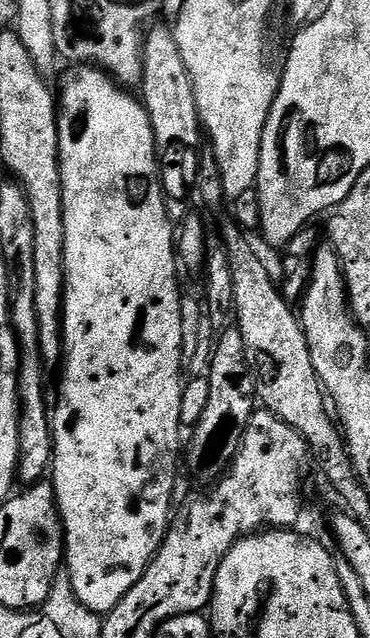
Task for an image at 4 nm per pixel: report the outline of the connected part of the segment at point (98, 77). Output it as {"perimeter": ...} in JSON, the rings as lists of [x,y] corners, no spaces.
{"perimeter":[[[73,65],[68,68],[70,71],[61,79],[61,95],[56,96],[57,101],[57,132],[59,133],[59,161],[61,162],[61,188],[63,189],[63,229],[65,230],[65,309],[63,312],[63,368],[65,367],[65,380],[61,383],[61,388],[57,391],[57,407],[52,408],[51,422],[53,424],[53,462],[51,464],[51,484],[56,495],[57,510],[60,511],[61,522],[64,528],[64,566],[71,577],[71,585],[75,589],[75,597],[79,597],[79,601],[87,609],[98,613],[108,613],[111,609],[115,609],[115,605],[119,605],[119,601],[131,590],[139,581],[139,577],[143,577],[143,573],[149,567],[157,550],[161,547],[161,542],[165,540],[166,531],[170,530],[171,518],[169,519],[169,510],[173,507],[173,486],[177,483],[177,454],[182,454],[183,443],[181,447],[181,434],[183,428],[181,426],[181,418],[179,417],[179,405],[181,404],[181,389],[183,386],[183,378],[181,379],[181,363],[183,364],[183,356],[181,354],[181,346],[183,345],[183,321],[181,320],[181,300],[183,292],[177,284],[177,271],[179,272],[179,264],[177,262],[177,248],[175,246],[175,223],[169,217],[169,203],[165,195],[161,192],[163,188],[163,179],[159,174],[159,163],[157,167],[157,158],[159,152],[157,150],[157,142],[155,141],[155,133],[151,129],[151,121],[149,115],[145,112],[145,104],[136,94],[130,93],[126,88],[122,87],[112,75],[104,72],[99,67],[92,65]]]}

